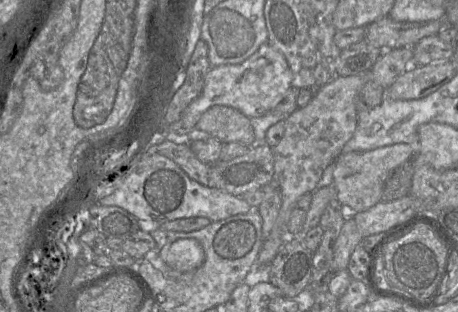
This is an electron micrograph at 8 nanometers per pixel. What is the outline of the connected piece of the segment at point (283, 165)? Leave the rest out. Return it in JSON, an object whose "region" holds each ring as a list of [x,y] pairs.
{"region":[[[401,47],[383,50],[373,66],[357,75],[336,76],[331,81],[315,90],[312,100],[304,107],[296,109],[285,119],[285,132],[281,141],[272,148],[274,156],[274,184],[278,187],[282,198],[282,205],[276,222],[265,239],[258,255],[258,269],[267,268],[287,238],[287,225],[291,212],[297,201],[307,193],[313,193],[329,164],[341,154],[343,146],[352,137],[358,125],[356,95],[367,81],[375,81],[384,88],[388,88],[393,81],[413,64],[413,47]]]}

